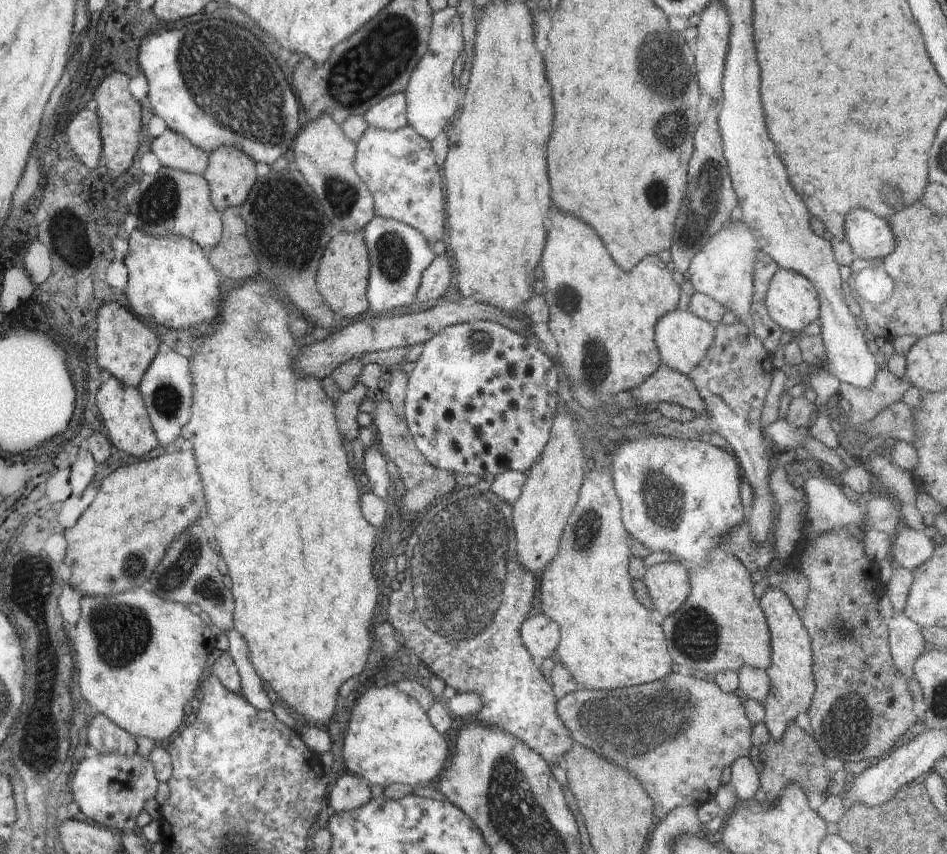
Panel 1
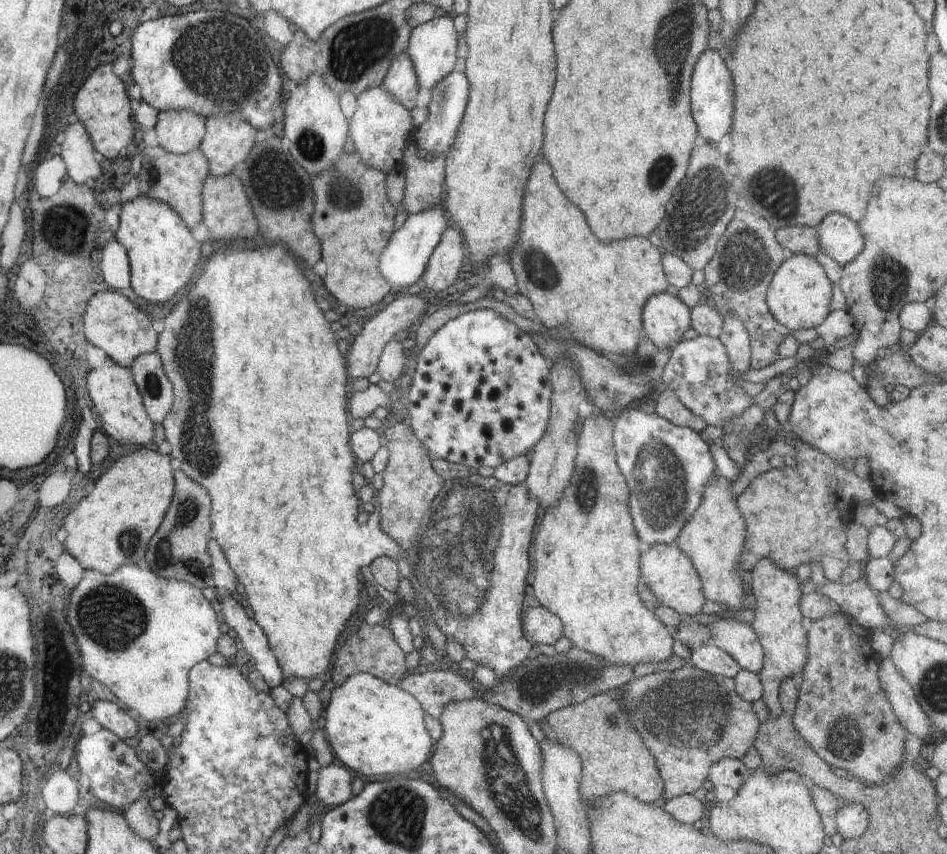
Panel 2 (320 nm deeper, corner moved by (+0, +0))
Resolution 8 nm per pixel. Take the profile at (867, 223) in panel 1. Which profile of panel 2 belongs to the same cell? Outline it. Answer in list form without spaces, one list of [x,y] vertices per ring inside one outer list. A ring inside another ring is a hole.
[[[828,214],[815,226],[819,250],[838,262],[840,266],[852,262],[862,252],[864,238],[858,224],[842,214]]]

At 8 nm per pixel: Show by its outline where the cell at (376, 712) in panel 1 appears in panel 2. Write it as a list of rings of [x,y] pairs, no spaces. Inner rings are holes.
[[[357,672],[350,675],[340,686],[334,687],[324,720],[324,734],[330,743],[334,759],[357,772],[359,776],[382,776],[382,774],[406,774],[416,770],[430,758],[433,738],[425,727],[425,712],[421,704],[398,685],[391,685],[373,674]]]

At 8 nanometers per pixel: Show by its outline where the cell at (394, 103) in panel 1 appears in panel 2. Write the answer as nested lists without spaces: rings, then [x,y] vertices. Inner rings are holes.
[[[407,53],[399,54],[392,60],[382,86],[393,94],[396,102],[408,110],[416,106],[419,82],[412,59]]]

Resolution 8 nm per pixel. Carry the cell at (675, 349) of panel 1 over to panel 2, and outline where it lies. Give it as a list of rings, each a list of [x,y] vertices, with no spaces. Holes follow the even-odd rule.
[[[666,291],[646,299],[641,319],[644,336],[661,349],[672,350],[691,334],[691,308]]]

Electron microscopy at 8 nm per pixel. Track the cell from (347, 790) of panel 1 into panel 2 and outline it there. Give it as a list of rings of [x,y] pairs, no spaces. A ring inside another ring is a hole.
[[[338,761],[318,770],[317,786],[314,795],[326,806],[340,806],[353,797],[350,770]]]

